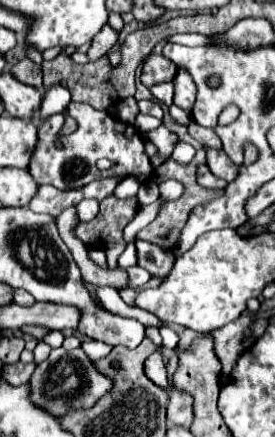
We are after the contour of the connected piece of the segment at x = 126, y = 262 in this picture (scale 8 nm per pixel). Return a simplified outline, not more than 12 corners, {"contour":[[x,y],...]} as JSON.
{"contour":[[134,241],[126,245],[118,267],[127,269],[137,264]]}

